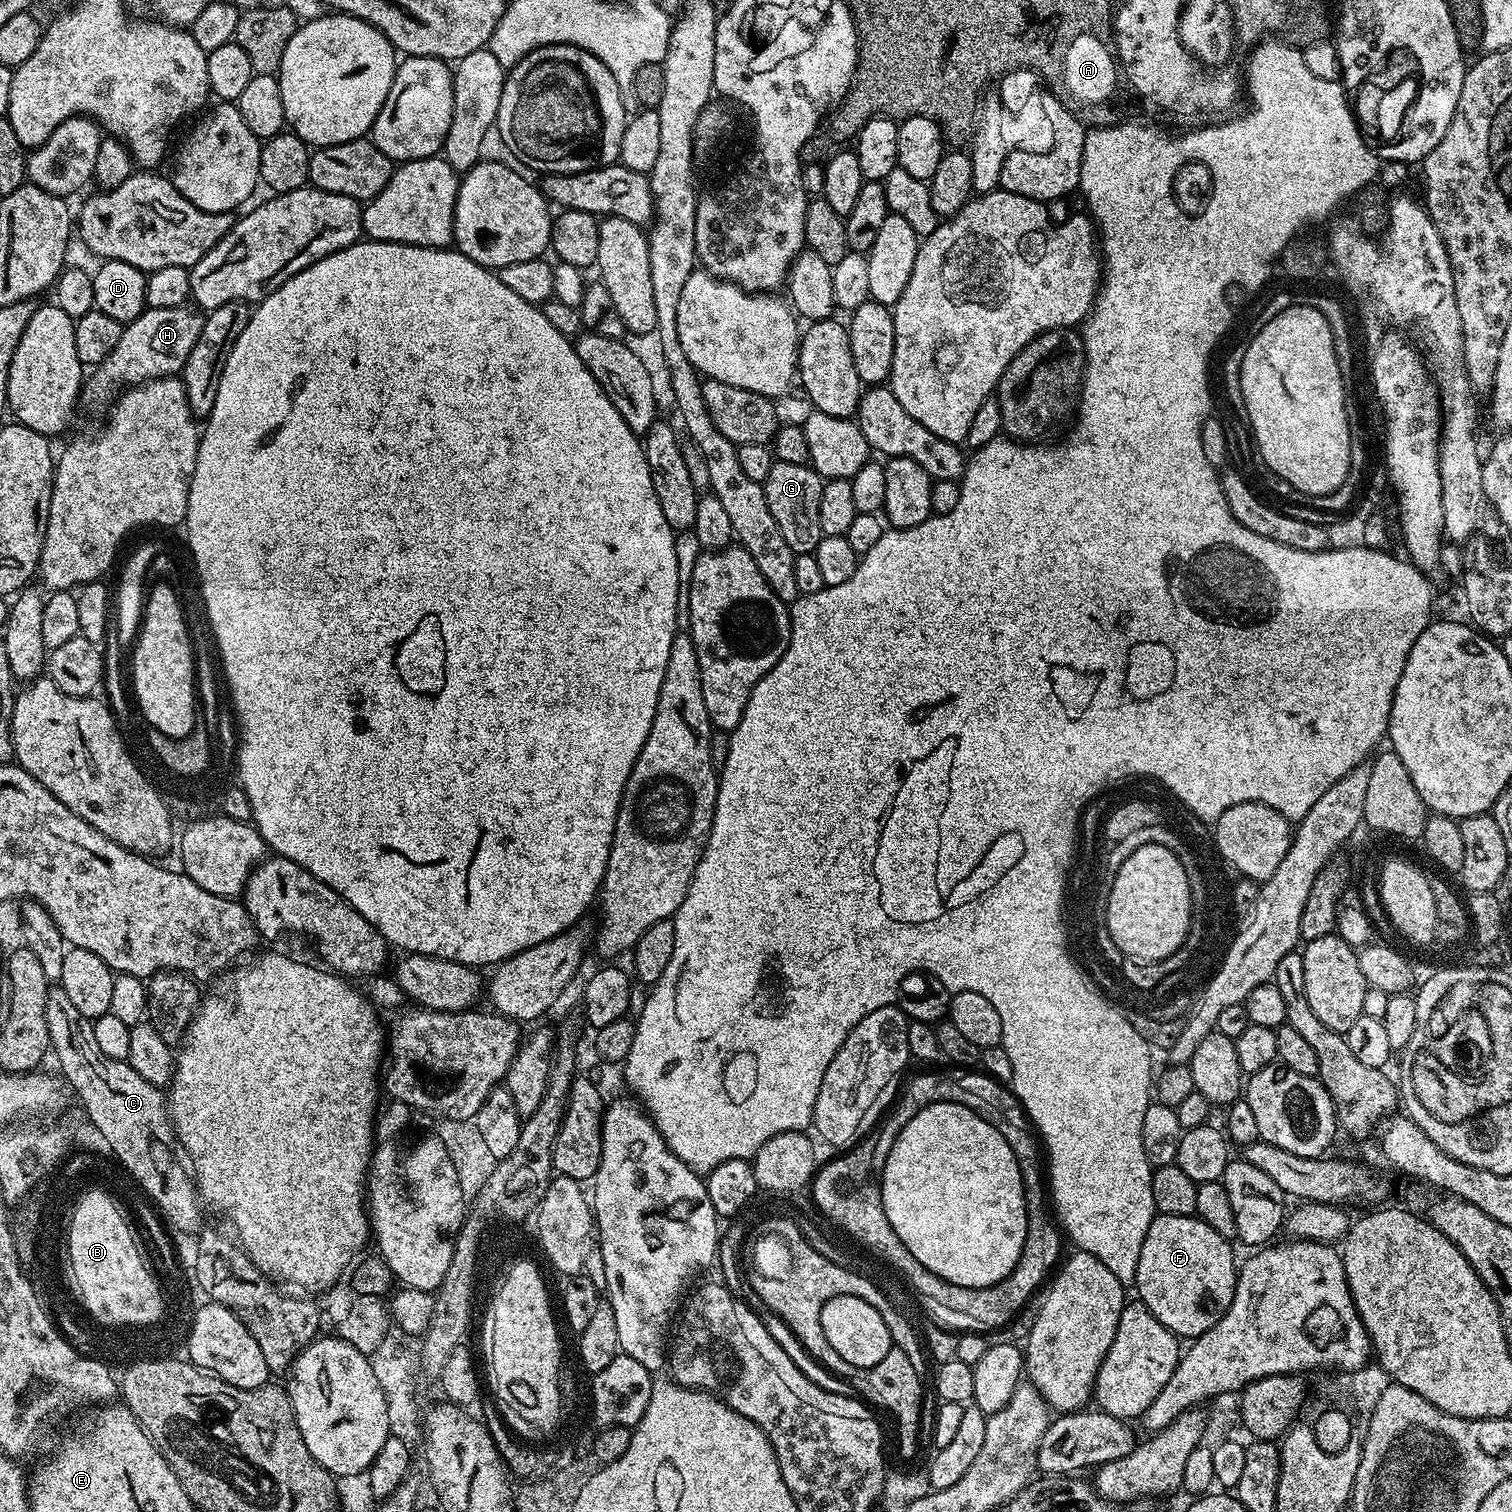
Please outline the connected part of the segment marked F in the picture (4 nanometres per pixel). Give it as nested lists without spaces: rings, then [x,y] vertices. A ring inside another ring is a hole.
[[[1157,1214],[1150,1222],[1150,1230],[1146,1230],[1146,1238],[1142,1238],[1142,1254],[1138,1254],[1138,1270],[1136,1271],[1136,1283],[1134,1291],[1137,1292],[1139,1303],[1145,1304],[1150,1314],[1154,1314],[1154,1318],[1158,1318],[1158,1322],[1162,1322],[1162,1326],[1166,1326],[1166,1330],[1170,1330],[1177,1338],[1195,1338],[1206,1334],[1206,1330],[1210,1330],[1222,1319],[1226,1314],[1226,1310],[1230,1306],[1230,1302],[1234,1298],[1234,1290],[1236,1289],[1236,1274],[1238,1271],[1238,1259],[1232,1253],[1229,1237],[1218,1234],[1218,1230],[1214,1230],[1210,1226],[1206,1226],[1206,1222],[1202,1222],[1200,1217],[1194,1216],[1175,1216],[1174,1214]]]

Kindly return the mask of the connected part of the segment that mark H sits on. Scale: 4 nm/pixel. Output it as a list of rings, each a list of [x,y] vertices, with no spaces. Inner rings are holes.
[[[192,306],[145,307],[138,319],[124,325],[124,333],[122,338],[118,338],[118,346],[114,346],[114,350],[101,364],[95,365],[93,372],[96,373],[93,376],[91,373],[83,381],[83,403],[86,402],[94,411],[103,413],[126,386],[183,373],[186,358],[190,358],[190,350],[194,350],[194,342],[198,342],[203,325],[204,316]]]

